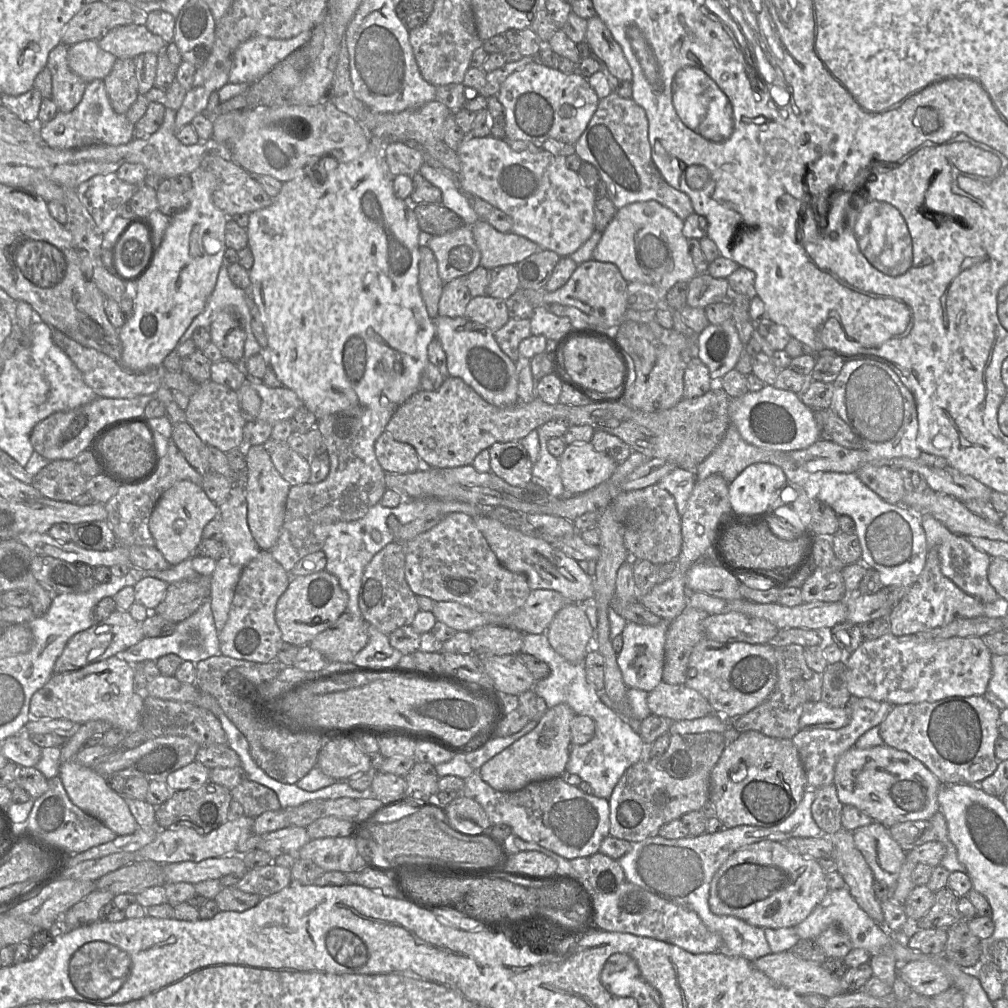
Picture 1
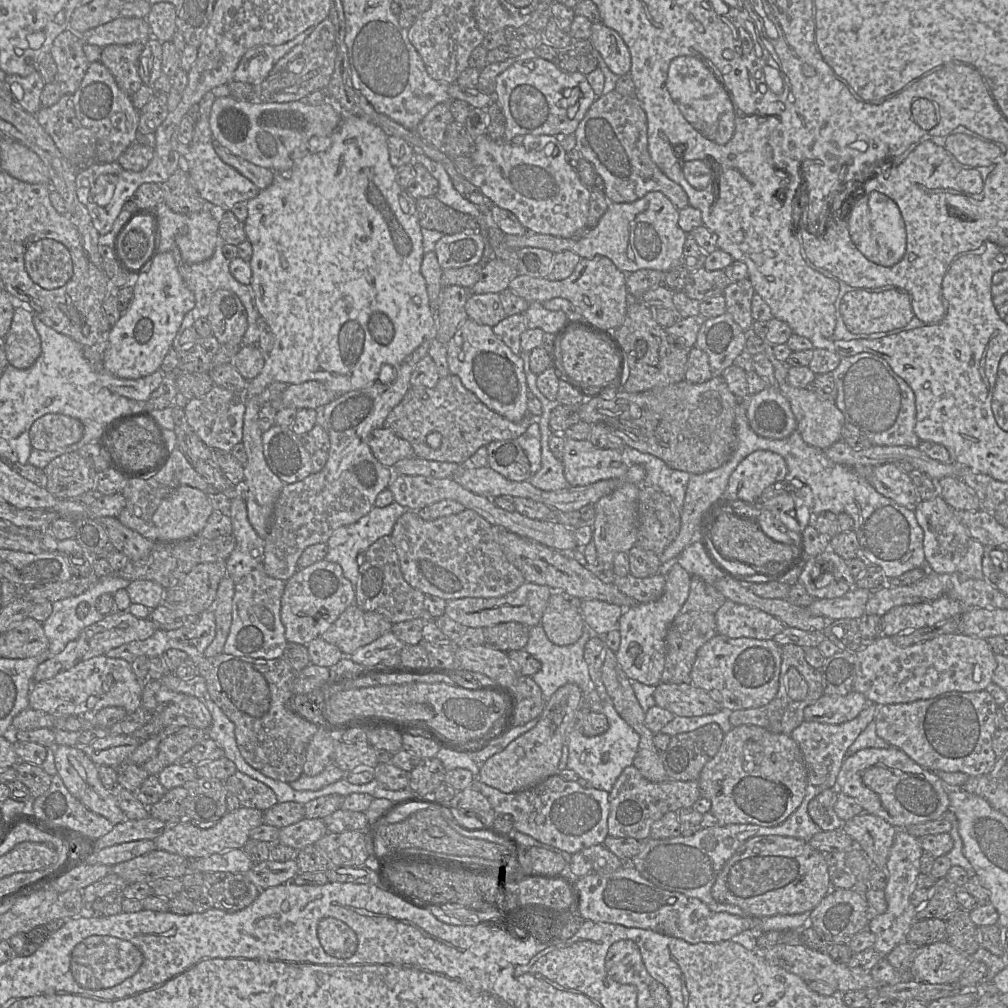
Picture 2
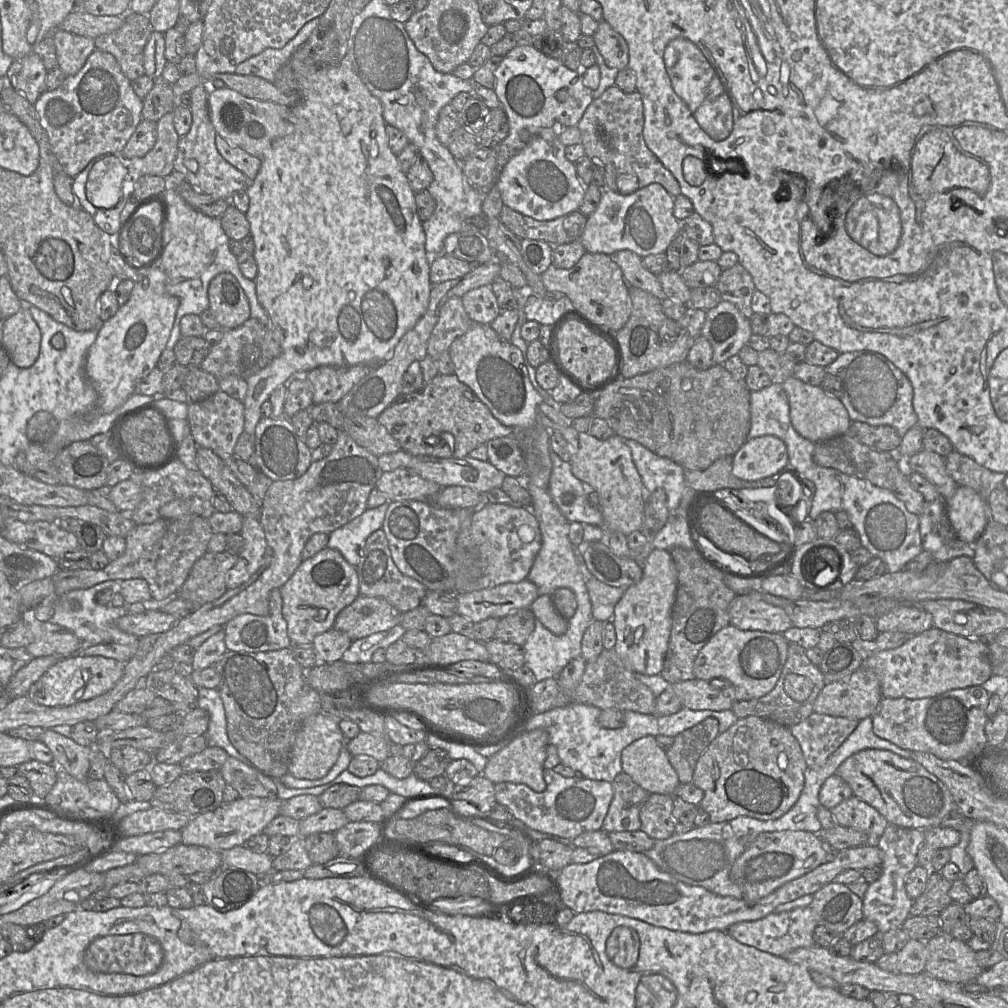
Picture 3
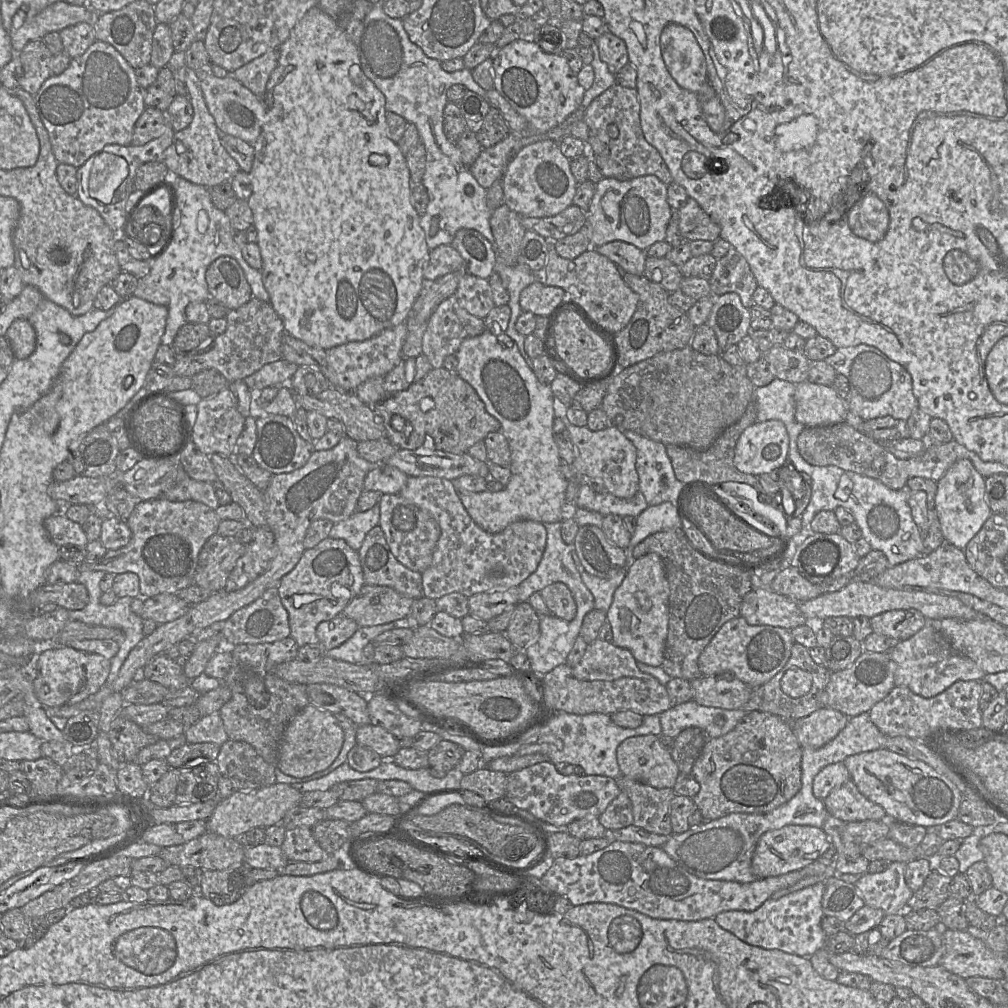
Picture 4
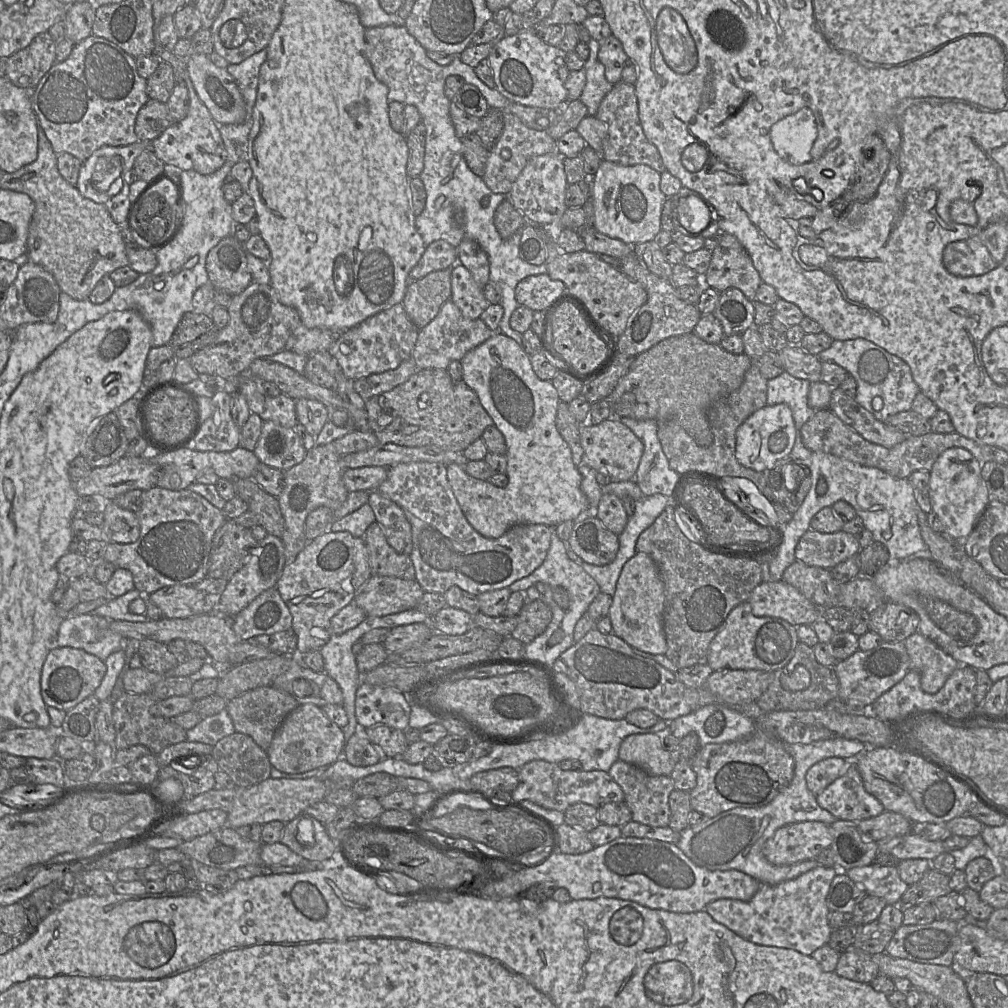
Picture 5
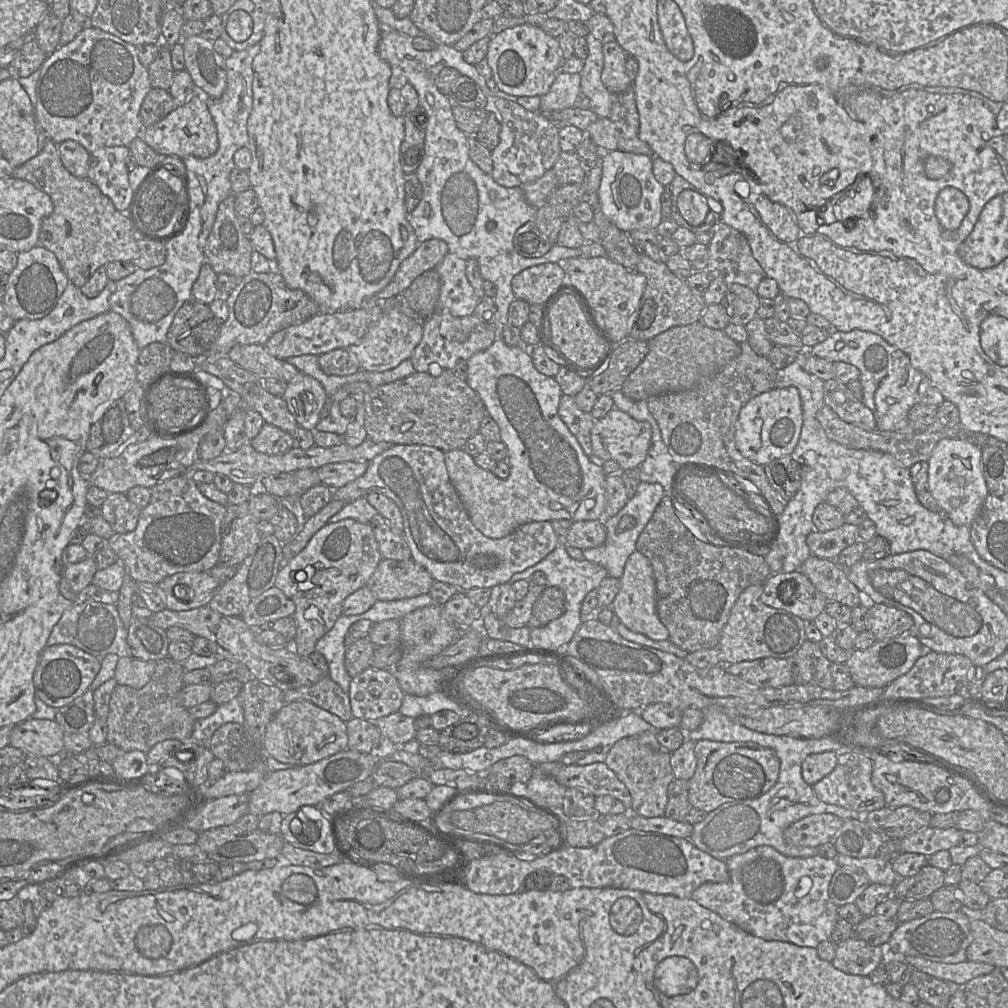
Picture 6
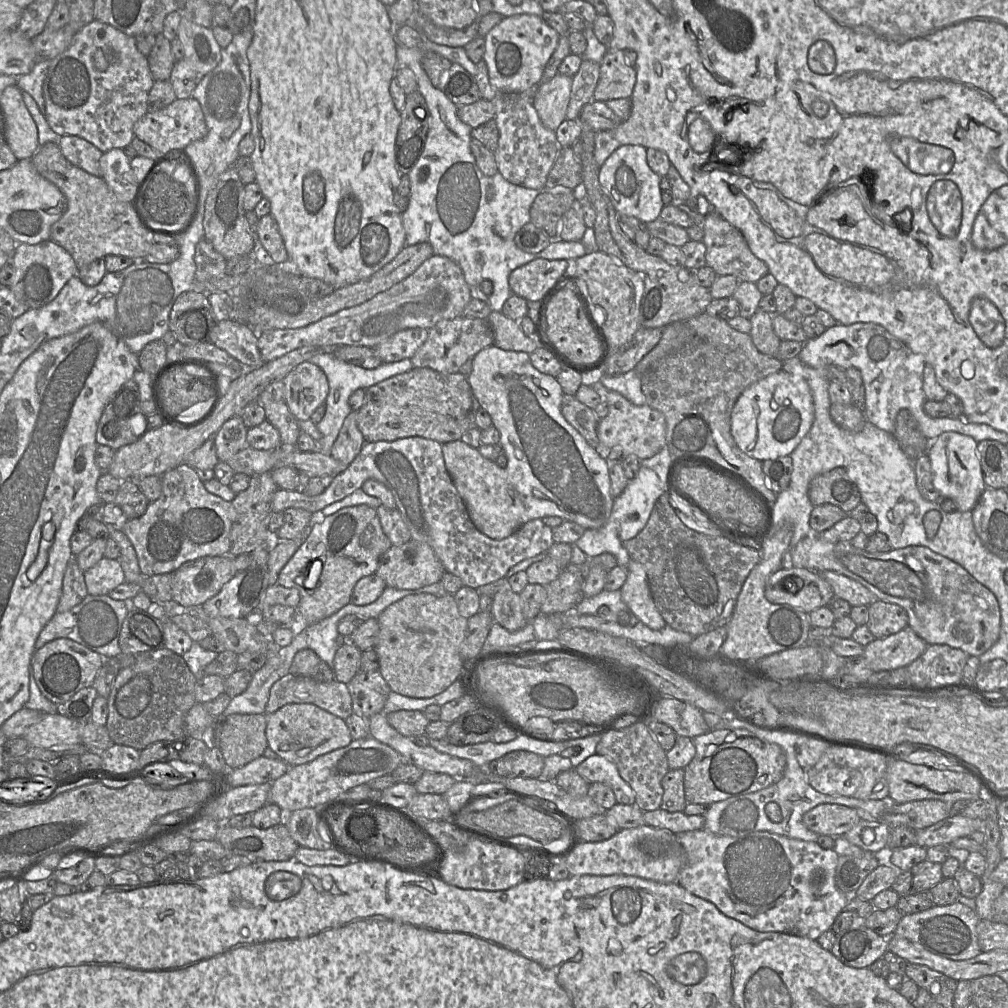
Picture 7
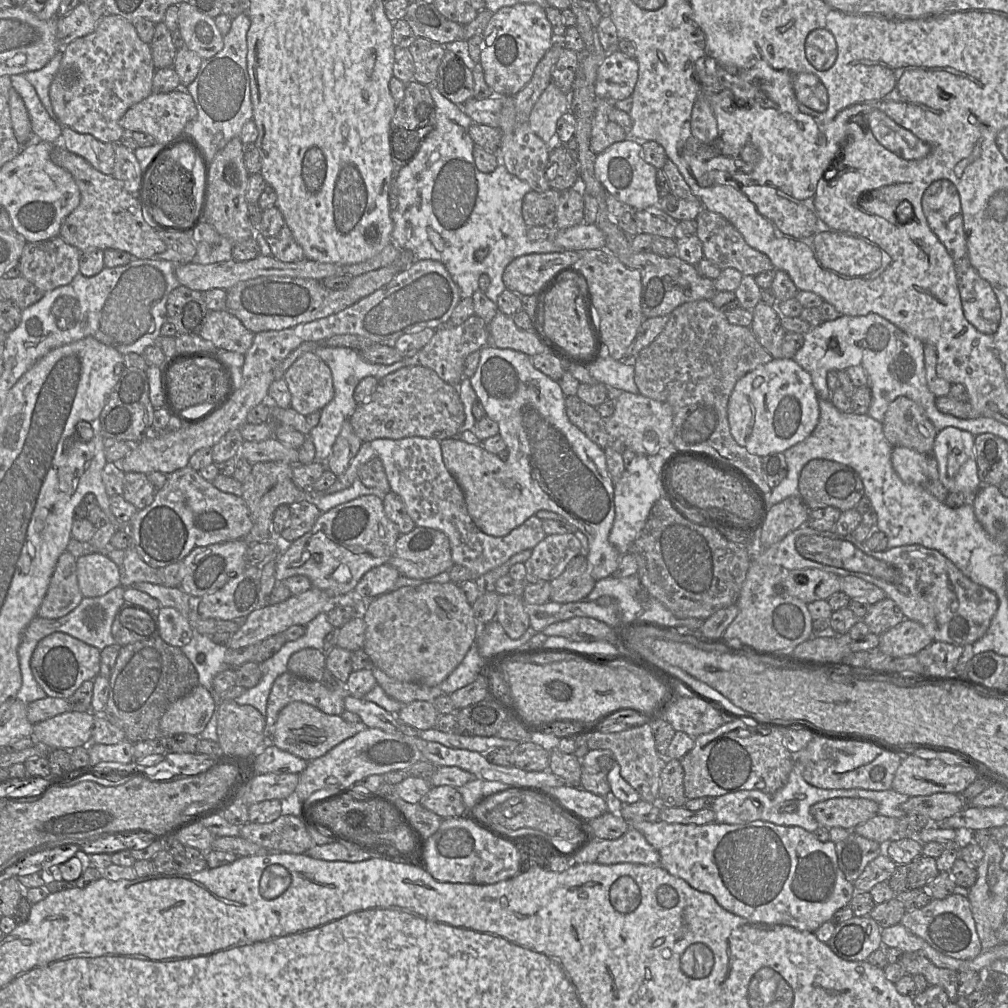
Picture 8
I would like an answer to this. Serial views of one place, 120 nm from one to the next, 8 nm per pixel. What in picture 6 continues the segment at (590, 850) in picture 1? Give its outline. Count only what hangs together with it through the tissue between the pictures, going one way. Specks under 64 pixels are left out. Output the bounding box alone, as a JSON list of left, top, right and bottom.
[555,762,632,811]

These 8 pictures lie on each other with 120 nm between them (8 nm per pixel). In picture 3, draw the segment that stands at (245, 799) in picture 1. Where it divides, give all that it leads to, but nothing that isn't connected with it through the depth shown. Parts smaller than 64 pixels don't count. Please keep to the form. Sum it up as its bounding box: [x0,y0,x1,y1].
[220,755,277,798]

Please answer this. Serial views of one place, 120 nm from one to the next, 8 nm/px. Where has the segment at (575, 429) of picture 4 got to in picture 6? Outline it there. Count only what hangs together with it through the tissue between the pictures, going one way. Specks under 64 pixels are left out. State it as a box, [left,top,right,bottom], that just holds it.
[591,407,651,470]

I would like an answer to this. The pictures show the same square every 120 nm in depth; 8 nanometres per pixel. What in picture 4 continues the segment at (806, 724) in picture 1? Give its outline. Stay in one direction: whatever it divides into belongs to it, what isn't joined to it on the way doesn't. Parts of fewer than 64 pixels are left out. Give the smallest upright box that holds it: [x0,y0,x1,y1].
[826,651,896,717]

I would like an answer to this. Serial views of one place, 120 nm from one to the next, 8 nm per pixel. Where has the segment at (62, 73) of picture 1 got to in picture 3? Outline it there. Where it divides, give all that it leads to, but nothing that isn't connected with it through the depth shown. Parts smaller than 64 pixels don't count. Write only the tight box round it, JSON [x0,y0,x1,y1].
[52,29,96,75]

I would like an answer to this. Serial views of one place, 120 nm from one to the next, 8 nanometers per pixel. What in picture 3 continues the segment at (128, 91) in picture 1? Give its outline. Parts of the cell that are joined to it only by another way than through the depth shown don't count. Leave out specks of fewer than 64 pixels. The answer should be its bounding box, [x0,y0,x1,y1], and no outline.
[94,12,154,82]

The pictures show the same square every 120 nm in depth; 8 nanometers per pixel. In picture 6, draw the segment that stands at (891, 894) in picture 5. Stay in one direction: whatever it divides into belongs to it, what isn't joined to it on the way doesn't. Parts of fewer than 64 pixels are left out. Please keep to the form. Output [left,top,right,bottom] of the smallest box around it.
[836,854,899,886]

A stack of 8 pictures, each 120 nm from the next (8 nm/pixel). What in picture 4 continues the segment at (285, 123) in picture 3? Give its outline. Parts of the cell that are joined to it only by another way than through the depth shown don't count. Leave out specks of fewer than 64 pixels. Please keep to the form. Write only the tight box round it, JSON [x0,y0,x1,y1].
[195,71,266,145]

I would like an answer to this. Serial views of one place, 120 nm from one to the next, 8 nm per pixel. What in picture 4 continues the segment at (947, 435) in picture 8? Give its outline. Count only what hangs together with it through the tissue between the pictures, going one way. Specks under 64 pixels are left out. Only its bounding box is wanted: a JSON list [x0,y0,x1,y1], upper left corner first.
[935,460,992,550]

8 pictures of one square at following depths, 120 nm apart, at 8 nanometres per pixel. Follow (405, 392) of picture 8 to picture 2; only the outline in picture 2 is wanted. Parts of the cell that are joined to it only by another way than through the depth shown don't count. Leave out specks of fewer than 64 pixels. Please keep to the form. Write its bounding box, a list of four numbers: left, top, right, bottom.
[384,374,536,464]

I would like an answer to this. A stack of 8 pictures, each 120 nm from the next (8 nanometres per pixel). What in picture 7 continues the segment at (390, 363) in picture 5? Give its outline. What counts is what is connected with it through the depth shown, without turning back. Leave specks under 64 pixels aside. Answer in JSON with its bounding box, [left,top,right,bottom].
[373,328,428,363]

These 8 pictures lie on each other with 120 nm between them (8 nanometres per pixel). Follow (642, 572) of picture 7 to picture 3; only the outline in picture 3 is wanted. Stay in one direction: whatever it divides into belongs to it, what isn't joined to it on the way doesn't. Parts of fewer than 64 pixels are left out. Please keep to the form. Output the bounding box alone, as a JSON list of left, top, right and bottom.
[611,549,678,676]

